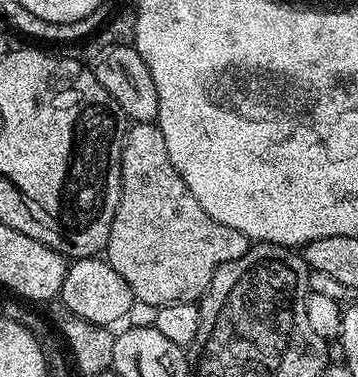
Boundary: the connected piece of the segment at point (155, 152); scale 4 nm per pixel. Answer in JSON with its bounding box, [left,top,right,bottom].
[104,122,252,308]

